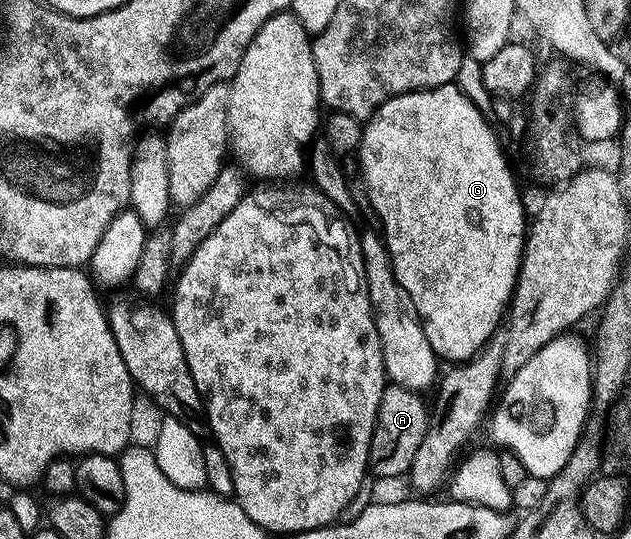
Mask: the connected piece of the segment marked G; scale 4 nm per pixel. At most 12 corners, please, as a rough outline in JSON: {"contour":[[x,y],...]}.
{"contour":[[458,85],[366,119],[391,271],[448,363],[500,329],[523,202]]}

